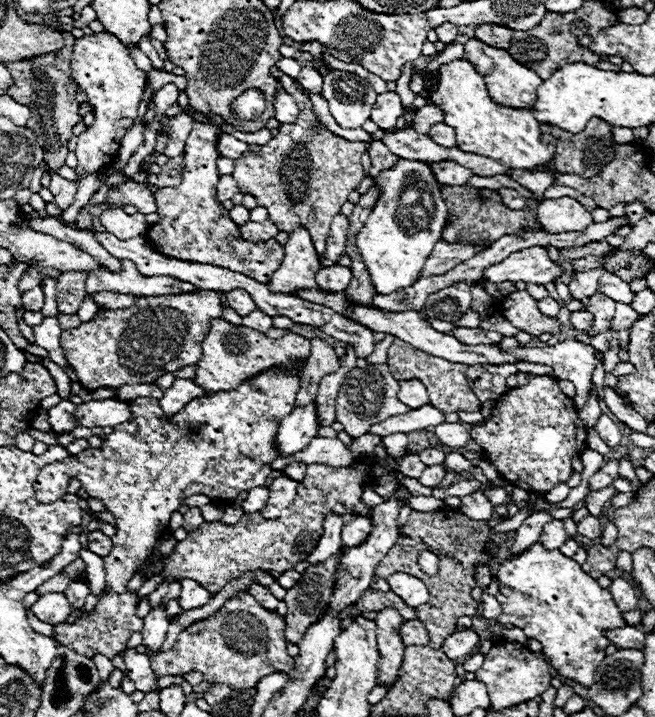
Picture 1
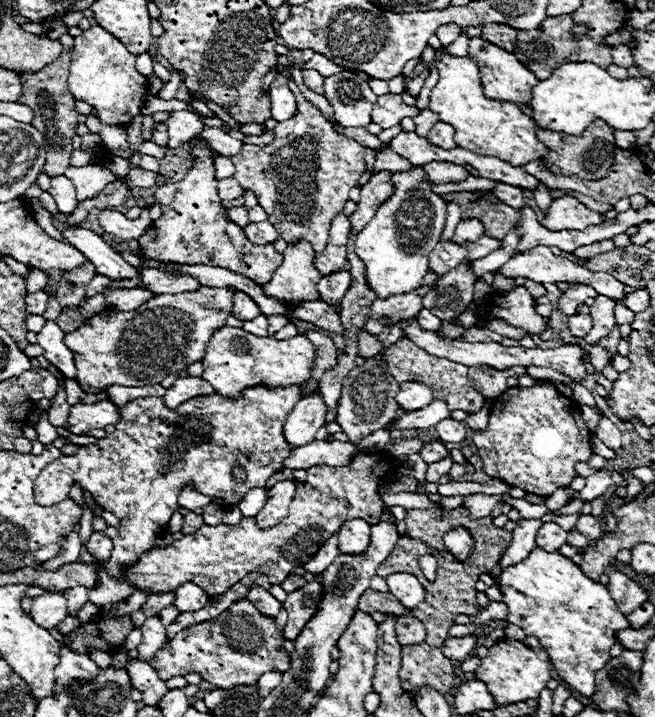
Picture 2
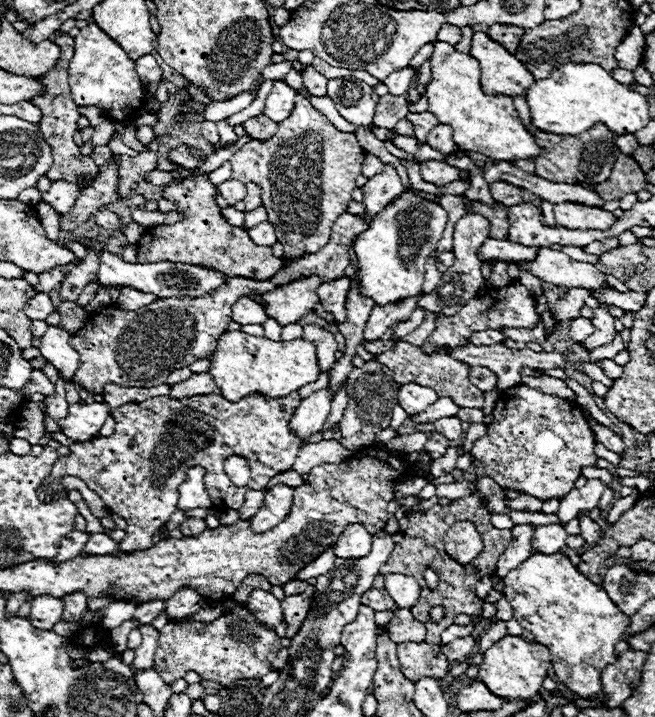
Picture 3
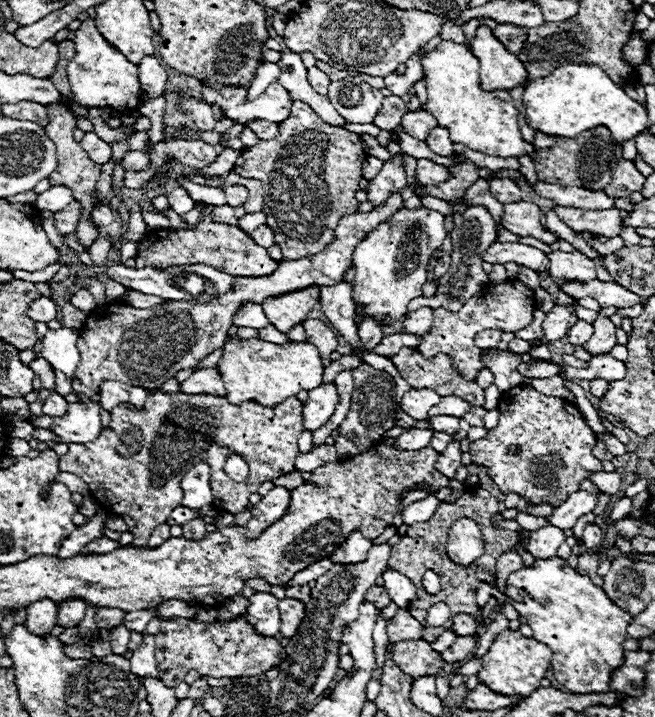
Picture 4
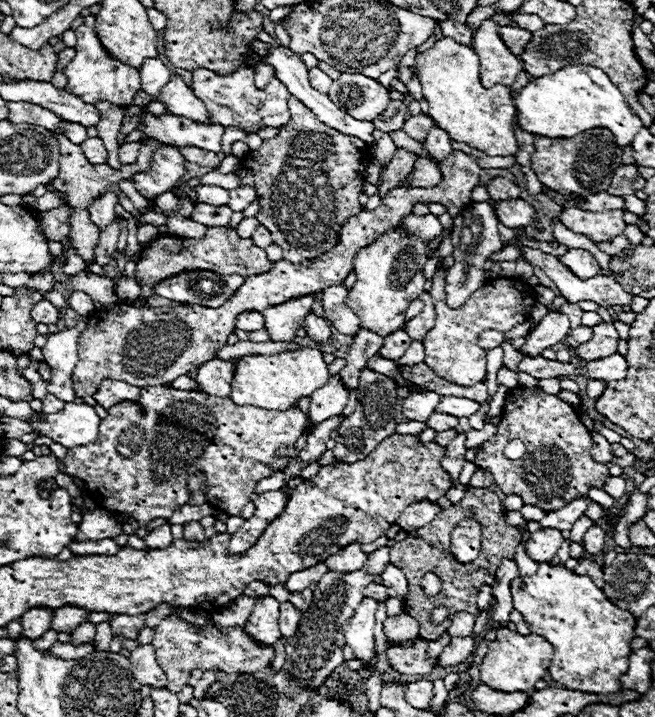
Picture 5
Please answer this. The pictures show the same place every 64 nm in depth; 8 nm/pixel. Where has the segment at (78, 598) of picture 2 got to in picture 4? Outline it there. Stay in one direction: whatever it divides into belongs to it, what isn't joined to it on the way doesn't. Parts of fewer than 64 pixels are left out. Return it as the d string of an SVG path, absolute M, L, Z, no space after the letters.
M66 600L58 608L58 620L56 624L62 628L72 628L82 622L86 614L86 604L82 600Z

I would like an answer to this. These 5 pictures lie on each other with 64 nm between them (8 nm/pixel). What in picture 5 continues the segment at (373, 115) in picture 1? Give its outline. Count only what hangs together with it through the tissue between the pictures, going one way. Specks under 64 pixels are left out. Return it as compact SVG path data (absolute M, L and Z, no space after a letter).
M392 100L392 102L386 106L386 110L384 110L378 118L374 118L372 122L374 122L374 126L376 126L378 130L382 130L382 132L386 132L386 134L392 134L392 132L396 132L396 130L402 130L406 116L408 116L408 108L404 106L404 102Z

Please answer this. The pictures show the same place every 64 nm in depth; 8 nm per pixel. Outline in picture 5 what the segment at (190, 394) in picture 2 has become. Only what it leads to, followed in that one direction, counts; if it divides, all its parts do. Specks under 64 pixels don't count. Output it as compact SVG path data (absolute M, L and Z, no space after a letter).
M214 358L214 360L206 362L206 366L200 366L198 374L196 374L200 390L208 392L208 394L218 394L222 398L230 396L232 378L236 372L234 362L236 362L236 358L232 358L232 360Z

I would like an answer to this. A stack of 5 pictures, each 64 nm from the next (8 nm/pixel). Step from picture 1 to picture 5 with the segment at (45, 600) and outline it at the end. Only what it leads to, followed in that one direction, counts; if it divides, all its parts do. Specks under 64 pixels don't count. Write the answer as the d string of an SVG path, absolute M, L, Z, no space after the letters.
M34 608L34 610L28 610L26 614L22 614L20 624L22 624L22 636L24 636L24 638L38 640L44 632L50 630L50 624L52 624L52 612L46 610L46 608Z

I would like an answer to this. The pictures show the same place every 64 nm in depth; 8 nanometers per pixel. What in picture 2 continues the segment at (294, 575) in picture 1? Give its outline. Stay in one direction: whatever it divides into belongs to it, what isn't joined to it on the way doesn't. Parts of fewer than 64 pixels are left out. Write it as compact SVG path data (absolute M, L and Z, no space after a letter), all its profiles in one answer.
M292 574L292 576L290 576L290 578L286 578L286 582L284 582L284 584L280 584L280 586L282 586L282 590L284 590L284 592L294 592L294 590L304 588L304 586L306 586L306 580L304 580L302 576Z

